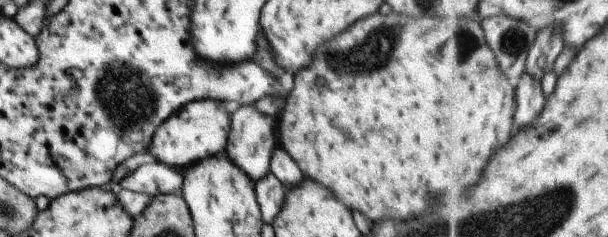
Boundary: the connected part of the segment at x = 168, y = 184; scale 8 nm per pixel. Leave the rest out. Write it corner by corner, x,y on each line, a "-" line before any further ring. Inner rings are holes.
161,162
143,163
129,171
117,183
116,188
141,192
148,196
179,193
182,186
180,171
164,166

